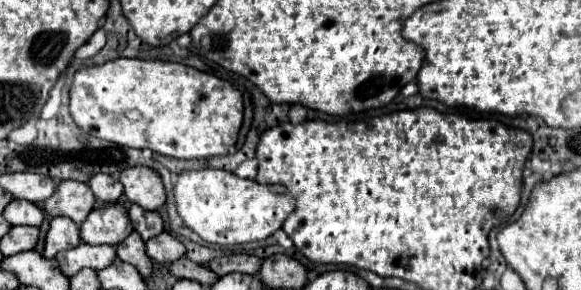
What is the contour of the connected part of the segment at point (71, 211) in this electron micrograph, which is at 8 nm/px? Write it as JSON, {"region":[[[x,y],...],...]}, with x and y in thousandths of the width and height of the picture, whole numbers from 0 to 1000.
{"region":[[[105,624],[105,638],[91,666],[91,679],[84,679],[77,693],[77,728],[88,748],[112,741],[112,748],[126,755],[133,776],[139,776],[150,755],[150,741],[157,734],[160,707],[164,707],[164,679],[160,679],[160,659],[153,659],[150,631]]]}

